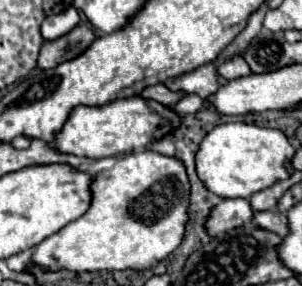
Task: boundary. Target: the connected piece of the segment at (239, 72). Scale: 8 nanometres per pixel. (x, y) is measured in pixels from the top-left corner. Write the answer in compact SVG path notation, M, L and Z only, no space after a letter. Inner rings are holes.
M235 56L235 58L231 58L229 62L225 62L225 64L219 66L219 74L221 74L225 80L235 80L235 78L249 76L251 70L249 70L249 66L247 66L247 62L245 62L243 56Z

